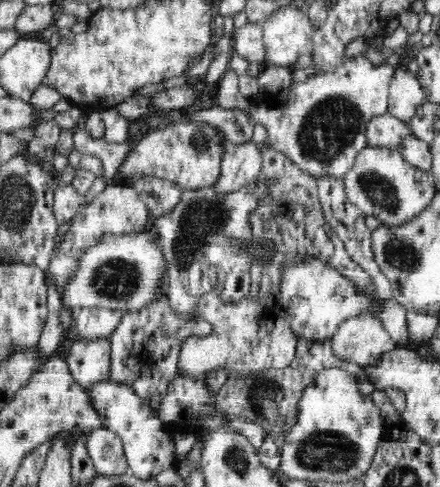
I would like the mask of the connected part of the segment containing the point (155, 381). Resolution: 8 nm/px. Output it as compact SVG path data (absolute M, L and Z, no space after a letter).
M159 286L154 298L143 309L123 313L120 323L110 339L111 382L129 384L137 395L148 399L151 406L160 409L167 382L176 375L181 345L189 338L211 335L213 325L201 317L198 311L193 316L178 313L169 303L168 290Z

